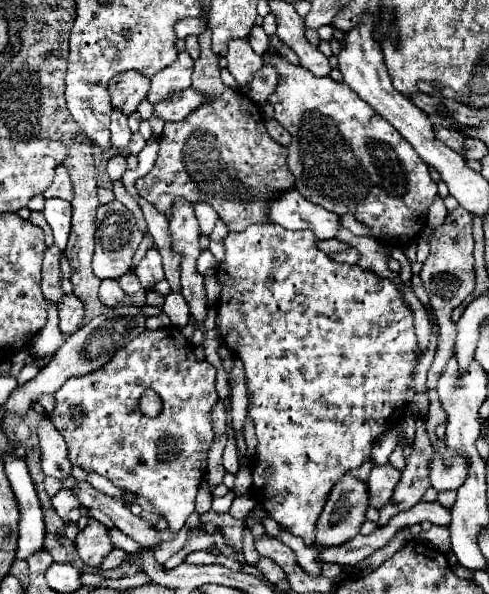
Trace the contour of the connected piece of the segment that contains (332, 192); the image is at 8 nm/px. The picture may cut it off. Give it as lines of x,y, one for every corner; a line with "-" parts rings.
272,55
272,63
276,63
276,71
280,71
284,79
280,79
280,87
276,87
276,93
268,101
274,107
274,119
292,135
286,163
296,177
296,189
312,203
318,203
336,215
352,213
370,229
374,239
388,247
404,249
424,229
428,207
438,193
428,165
418,157
412,145
386,119
380,119
372,107
360,101
348,85
336,83
330,77
314,77
304,67
292,65
278,55

